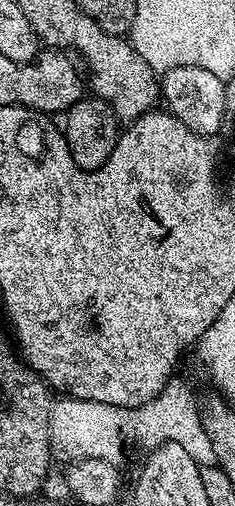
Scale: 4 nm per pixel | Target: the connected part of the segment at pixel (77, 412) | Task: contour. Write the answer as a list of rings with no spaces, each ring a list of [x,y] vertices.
[[[178,378],[170,379],[169,383],[165,385],[165,389],[161,391],[160,396],[156,396],[152,404],[144,404],[138,408],[120,408],[119,406],[111,406],[107,402],[91,402],[90,400],[74,400],[72,398],[61,398],[54,403],[51,414],[49,415],[49,427],[51,429],[51,440],[54,445],[57,444],[61,448],[66,448],[67,451],[73,455],[73,458],[88,458],[90,461],[120,461],[120,456],[125,452],[125,440],[138,440],[139,443],[145,447],[145,450],[152,450],[159,447],[160,444],[172,442],[174,444],[181,444],[189,452],[202,454],[210,451],[209,440],[205,437],[205,428],[201,425],[202,413],[199,411],[199,404],[197,408],[197,400],[193,397],[193,392]]]

